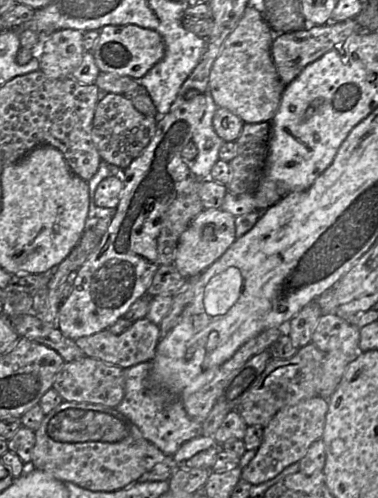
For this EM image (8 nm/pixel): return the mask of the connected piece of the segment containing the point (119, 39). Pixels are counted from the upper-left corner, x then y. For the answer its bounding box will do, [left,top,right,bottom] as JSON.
[92,25,165,80]

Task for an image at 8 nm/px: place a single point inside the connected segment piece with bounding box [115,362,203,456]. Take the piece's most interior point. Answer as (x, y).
(160, 416)

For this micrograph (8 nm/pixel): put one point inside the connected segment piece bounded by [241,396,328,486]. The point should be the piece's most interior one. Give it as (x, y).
(289, 434)

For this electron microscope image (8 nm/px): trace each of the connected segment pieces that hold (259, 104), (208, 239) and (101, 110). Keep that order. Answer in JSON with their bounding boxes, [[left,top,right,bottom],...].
[[208,6,286,123],[174,208,236,278],[92,93,157,169]]

